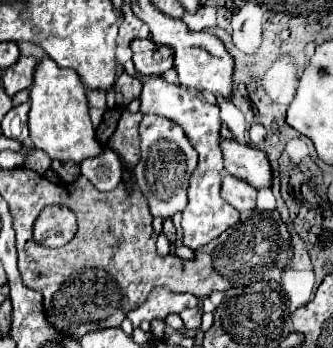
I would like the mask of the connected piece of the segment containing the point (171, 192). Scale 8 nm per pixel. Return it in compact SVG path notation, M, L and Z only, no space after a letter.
M143 115L141 121L141 161L135 167L137 183L149 199L153 217L171 219L177 211L185 209L189 177L197 165L197 151L191 147L185 131L163 115Z

